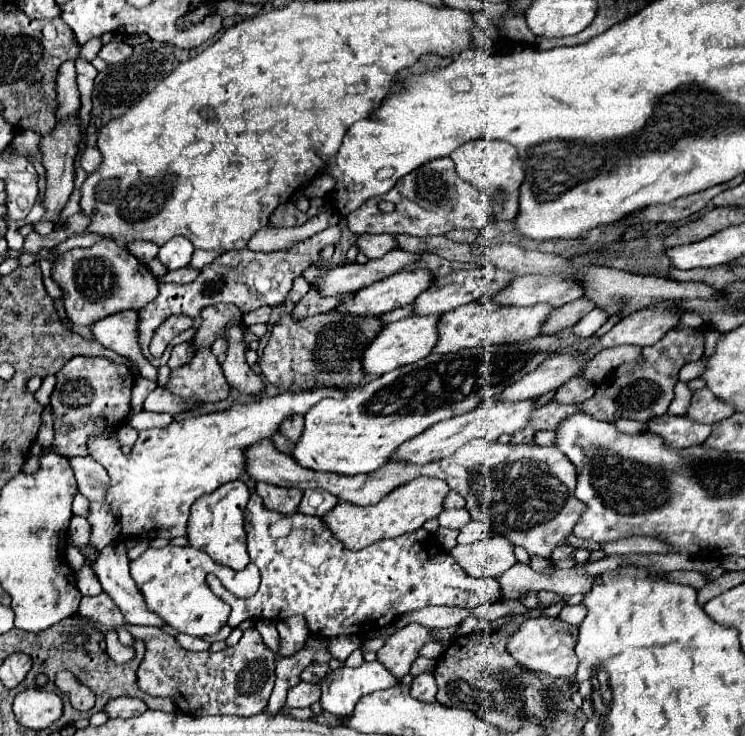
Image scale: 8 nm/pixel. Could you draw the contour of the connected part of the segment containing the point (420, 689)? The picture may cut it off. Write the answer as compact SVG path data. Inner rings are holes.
M432 672L416 676L411 684L411 696L422 702L436 701L437 685Z

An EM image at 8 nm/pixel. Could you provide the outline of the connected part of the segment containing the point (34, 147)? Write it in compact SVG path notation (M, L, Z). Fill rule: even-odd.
M22 130L22 132L15 135L10 145L14 153L36 156L40 153L41 138L39 134L34 134L30 130Z

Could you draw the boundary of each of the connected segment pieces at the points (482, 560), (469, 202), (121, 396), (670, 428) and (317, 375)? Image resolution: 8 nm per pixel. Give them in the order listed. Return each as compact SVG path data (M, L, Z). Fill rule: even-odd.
M492 536L484 542L454 546L454 560L468 576L474 578L498 578L502 572L516 564L514 548L506 536Z
M436 158L426 162L424 166L412 170L410 174L402 176L396 186L382 198L366 200L358 210L346 216L348 230L362 236L362 234L410 234L410 236L436 236L446 234L448 230L456 228L484 228L490 224L494 210L490 206L490 198L472 188L468 182L460 180L454 172L454 164L450 158ZM390 200L394 202L394 212L380 212L378 202Z
M104 356L70 358L62 370L56 372L56 388L50 402L54 418L54 454L64 458L86 456L86 442L92 434L116 428L118 420L126 420L132 386L134 374L124 364L116 364Z
M670 414L648 420L646 430L662 436L664 442L676 450L702 444L712 432L712 428L706 424L692 424L692 420L688 420L686 416L670 416Z
M332 310L328 314L318 314L292 322L292 316L286 314L282 320L272 326L270 340L260 356L260 370L264 378L278 386L284 392L306 390L306 388L354 388L362 382L360 352L372 338L382 330L378 318L374 316L342 316Z

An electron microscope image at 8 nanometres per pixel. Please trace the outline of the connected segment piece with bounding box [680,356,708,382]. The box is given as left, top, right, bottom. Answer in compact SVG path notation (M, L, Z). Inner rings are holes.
M703 356L696 362L686 364L684 368L680 370L680 380L682 380L682 382L688 382L688 380L692 380L692 378L698 378L700 372L704 371L707 359L706 356Z

